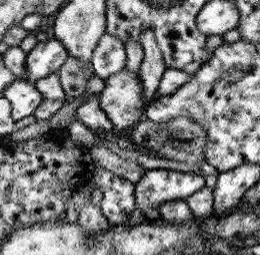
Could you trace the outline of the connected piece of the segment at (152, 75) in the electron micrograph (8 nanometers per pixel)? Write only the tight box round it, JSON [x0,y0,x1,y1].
[138,29,167,100]

